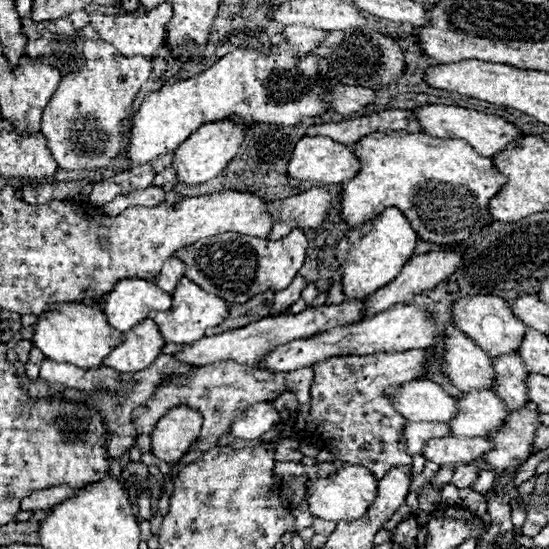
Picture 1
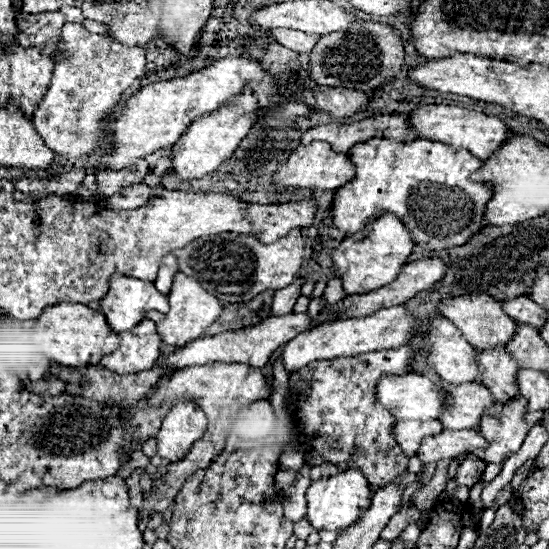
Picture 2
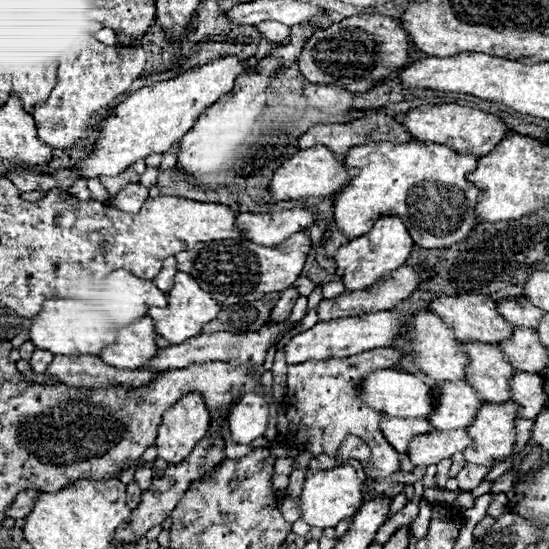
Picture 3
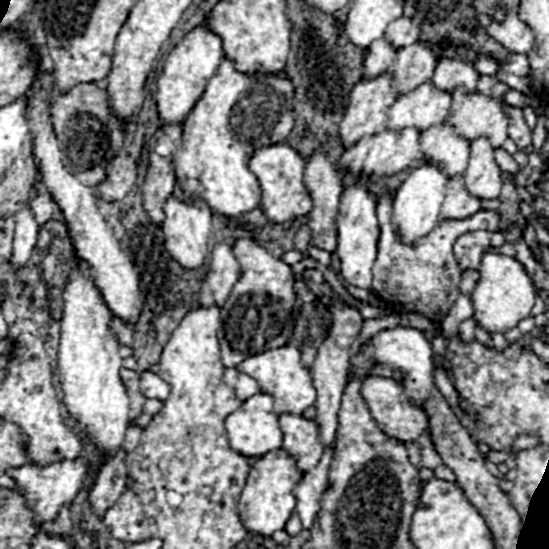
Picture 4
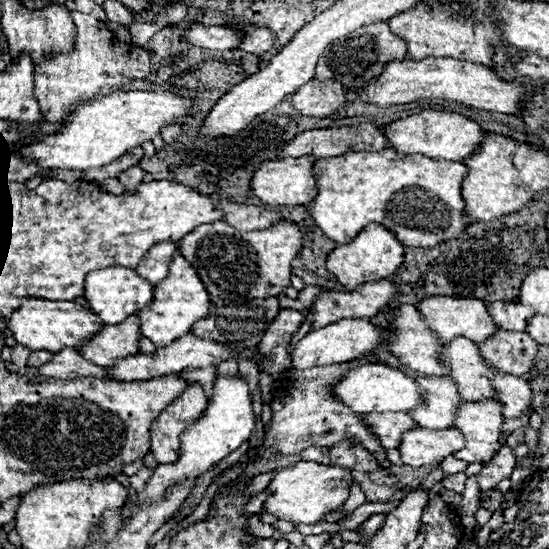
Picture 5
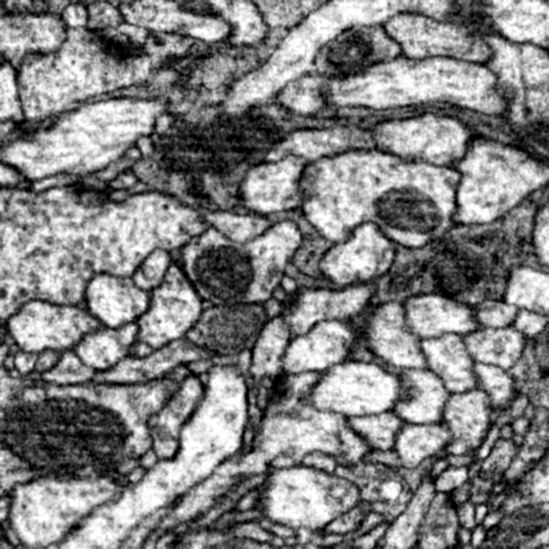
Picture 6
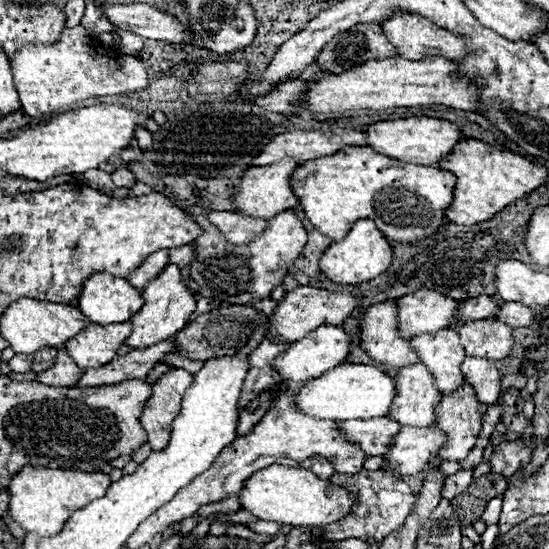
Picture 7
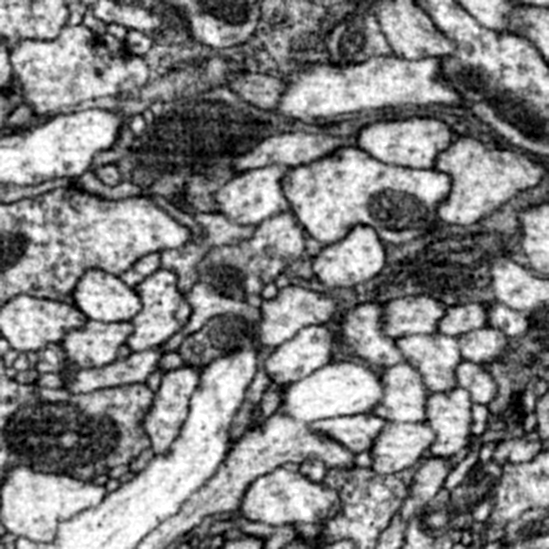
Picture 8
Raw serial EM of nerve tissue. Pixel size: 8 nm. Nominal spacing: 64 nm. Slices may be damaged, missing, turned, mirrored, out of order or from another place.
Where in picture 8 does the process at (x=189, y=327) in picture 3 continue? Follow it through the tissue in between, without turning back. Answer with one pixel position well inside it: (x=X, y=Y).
(x=165, y=311)

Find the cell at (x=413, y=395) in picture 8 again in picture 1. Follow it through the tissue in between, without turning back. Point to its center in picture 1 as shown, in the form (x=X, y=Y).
(x=481, y=414)

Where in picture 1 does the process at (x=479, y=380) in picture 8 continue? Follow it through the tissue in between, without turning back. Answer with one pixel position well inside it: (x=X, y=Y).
(x=547, y=392)

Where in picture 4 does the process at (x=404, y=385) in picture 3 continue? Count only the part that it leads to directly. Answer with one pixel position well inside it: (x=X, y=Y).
(x=418, y=204)

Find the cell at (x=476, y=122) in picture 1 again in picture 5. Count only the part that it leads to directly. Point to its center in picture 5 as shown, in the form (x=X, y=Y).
(x=443, y=136)

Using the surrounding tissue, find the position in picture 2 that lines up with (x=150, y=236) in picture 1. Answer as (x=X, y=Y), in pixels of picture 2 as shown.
(x=146, y=235)

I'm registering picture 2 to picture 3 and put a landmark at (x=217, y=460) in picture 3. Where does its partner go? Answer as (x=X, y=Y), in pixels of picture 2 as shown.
(x=216, y=460)

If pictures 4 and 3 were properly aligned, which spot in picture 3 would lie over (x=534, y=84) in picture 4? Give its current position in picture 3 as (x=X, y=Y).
(x=527, y=476)

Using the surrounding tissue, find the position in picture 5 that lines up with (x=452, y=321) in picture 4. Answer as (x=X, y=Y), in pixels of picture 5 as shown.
(x=276, y=454)

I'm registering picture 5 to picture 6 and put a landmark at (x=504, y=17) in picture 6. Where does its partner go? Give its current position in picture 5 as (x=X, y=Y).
(x=495, y=18)

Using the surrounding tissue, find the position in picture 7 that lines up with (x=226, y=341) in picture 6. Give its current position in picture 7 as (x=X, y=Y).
(x=222, y=340)

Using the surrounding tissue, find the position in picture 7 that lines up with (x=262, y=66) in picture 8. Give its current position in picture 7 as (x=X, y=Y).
(x=258, y=71)

